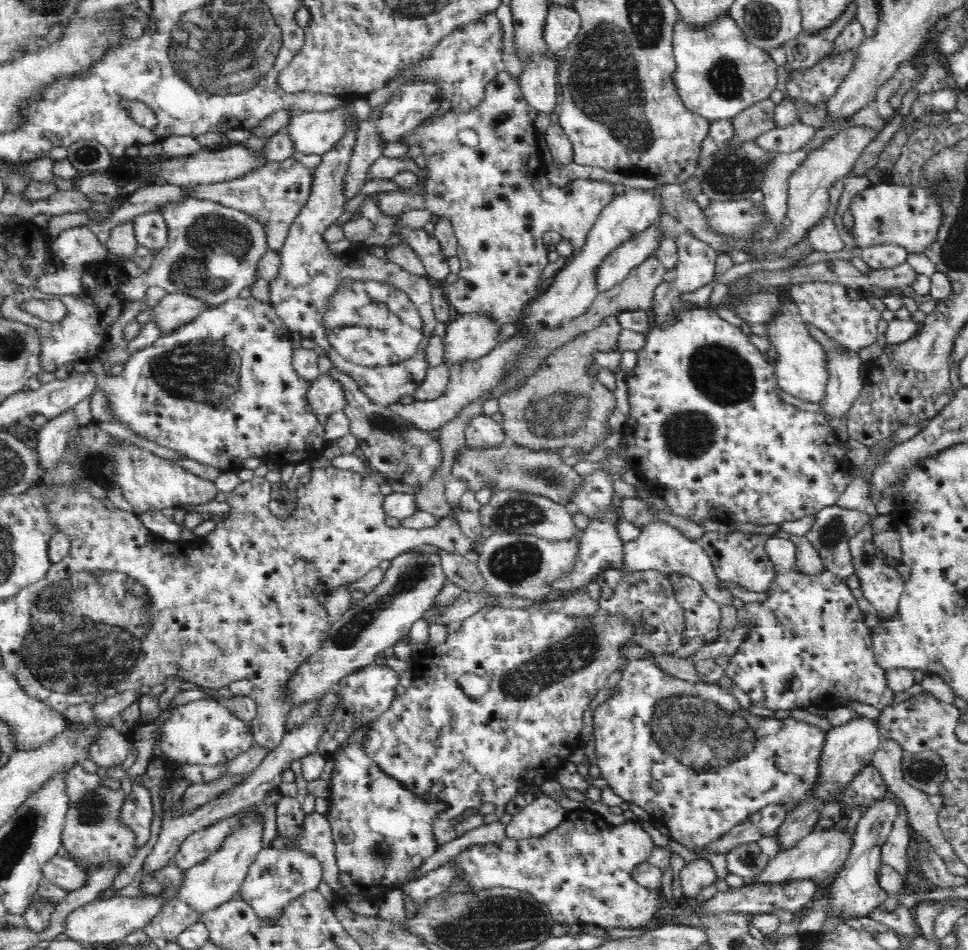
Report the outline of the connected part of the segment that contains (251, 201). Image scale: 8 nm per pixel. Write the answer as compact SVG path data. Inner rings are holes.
M290 157L284 162L269 162L264 166L258 166L252 172L229 181L193 186L191 196L202 200L211 200L259 218L261 222L267 224L269 248L280 252L291 222L294 222L302 207L308 202L313 180L313 169L304 167L300 161Z

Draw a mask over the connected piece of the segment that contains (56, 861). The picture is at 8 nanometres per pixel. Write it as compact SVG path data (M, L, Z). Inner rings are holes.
M59 853L50 862L46 862L42 873L44 873L44 879L70 893L82 888L88 878L87 870L82 870L75 860L63 853Z

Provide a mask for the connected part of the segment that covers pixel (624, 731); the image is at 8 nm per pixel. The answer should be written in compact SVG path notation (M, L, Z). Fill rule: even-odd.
M654 656L648 658L634 658L622 670L622 675L617 685L611 690L609 698L598 705L593 712L593 736L595 737L595 754L600 777L614 793L621 796L626 803L633 803L643 808L652 816L652 821L659 827L670 830L671 839L684 845L695 852L707 852L712 842L724 838L732 828L746 822L752 814L759 812L767 805L788 805L788 812L798 807L812 790L816 776L818 776L818 760L824 746L826 731L816 725L811 725L802 720L787 717L784 720L775 717L755 716L748 709L740 707L740 702L732 694L716 684L706 682L692 683L681 678L676 678L664 672L655 661Z

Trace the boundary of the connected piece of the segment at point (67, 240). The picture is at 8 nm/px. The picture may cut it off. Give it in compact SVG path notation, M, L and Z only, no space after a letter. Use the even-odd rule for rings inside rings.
M88 226L72 227L61 232L49 244L54 255L59 256L63 266L58 271L51 274L42 275L36 281L35 287L47 295L74 294L82 292L86 287L83 285L81 277L86 273L86 268L91 263L101 263L106 260L108 249L105 244L90 230Z

